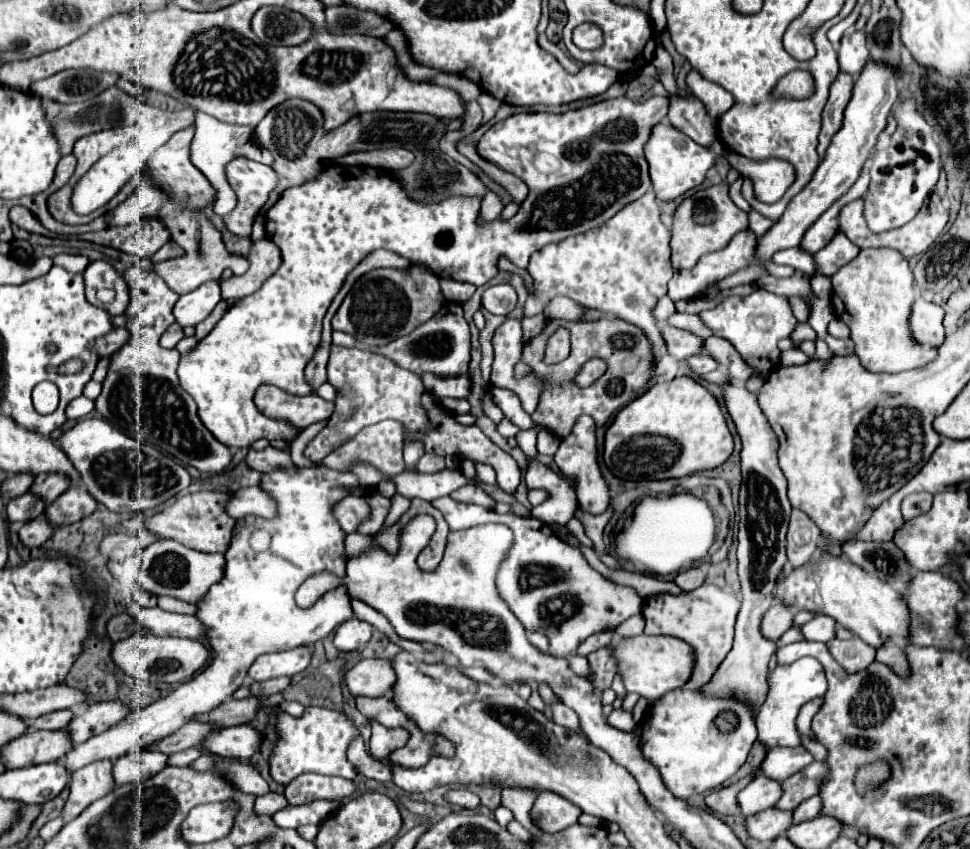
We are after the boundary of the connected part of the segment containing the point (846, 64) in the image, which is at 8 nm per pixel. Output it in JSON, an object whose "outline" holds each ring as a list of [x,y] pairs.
{"outline":[[[849,30],[841,38],[841,46],[839,46],[841,70],[857,76],[863,70],[867,58],[869,58],[869,50],[865,46],[865,32],[863,30]]]}

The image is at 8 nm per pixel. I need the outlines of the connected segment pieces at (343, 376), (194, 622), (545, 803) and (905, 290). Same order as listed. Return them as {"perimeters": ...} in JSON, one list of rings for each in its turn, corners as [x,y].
{"perimeters":[[[[331,346],[331,356],[327,364],[327,382],[337,390],[337,402],[329,422],[305,446],[305,456],[311,462],[323,460],[337,446],[355,438],[355,434],[361,432],[363,426],[371,426],[381,420],[393,418],[403,422],[407,426],[407,432],[419,438],[419,442],[423,442],[425,452],[433,452],[439,456],[461,456],[473,462],[491,464],[497,472],[497,484],[507,494],[513,494],[513,490],[521,482],[521,472],[515,460],[499,446],[495,446],[481,432],[479,426],[459,424],[455,416],[441,404],[437,404],[435,396],[425,390],[423,380],[417,374],[411,374],[409,370],[399,370],[399,366],[387,362],[387,358],[381,358],[379,354],[371,354],[369,350],[361,348]]],[[[131,602],[127,610],[141,628],[149,630],[155,636],[181,636],[191,640],[203,638],[203,626],[199,626],[199,620],[195,616],[185,614],[173,614],[159,608],[141,608],[139,604]]],[[[541,790],[537,794],[531,816],[535,818],[537,826],[541,826],[541,830],[555,832],[577,822],[577,818],[581,816],[581,810],[573,802],[565,800],[563,796],[551,790]]],[[[887,248],[861,250],[849,264],[841,266],[841,270],[831,276],[831,284],[835,316],[851,328],[855,354],[867,370],[903,372],[925,366],[935,358],[937,348],[915,346],[915,342],[911,342],[911,332],[907,330],[915,294],[913,274],[901,252]]]]}

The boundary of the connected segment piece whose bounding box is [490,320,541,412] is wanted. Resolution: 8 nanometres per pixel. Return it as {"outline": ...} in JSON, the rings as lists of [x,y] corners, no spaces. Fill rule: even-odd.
{"outline":[[[507,320],[505,324],[499,326],[497,334],[493,336],[494,360],[490,382],[493,386],[517,392],[523,402],[523,410],[533,412],[539,402],[539,390],[541,390],[535,373],[531,372],[520,380],[513,378],[513,366],[521,360],[521,348],[523,348],[521,322]]]}

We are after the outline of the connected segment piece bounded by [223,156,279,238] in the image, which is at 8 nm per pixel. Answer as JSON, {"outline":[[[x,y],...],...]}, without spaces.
{"outline":[[[239,156],[239,158],[235,158],[235,160],[231,160],[227,164],[227,182],[233,188],[233,192],[237,194],[237,206],[235,206],[233,212],[229,212],[229,214],[223,216],[225,228],[233,236],[249,238],[251,236],[251,228],[253,228],[253,222],[255,222],[259,210],[265,206],[265,202],[269,198],[269,192],[279,184],[279,178],[277,178],[277,174],[275,174],[273,168],[269,168],[265,164],[259,164],[255,160],[249,160],[245,156]]]}

